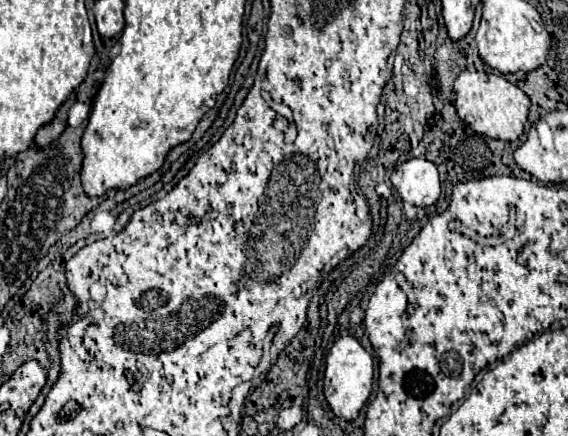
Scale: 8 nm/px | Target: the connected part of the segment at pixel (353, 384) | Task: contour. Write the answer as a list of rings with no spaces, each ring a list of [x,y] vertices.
[[[352,335],[338,337],[326,357],[326,375],[324,375],[324,397],[334,411],[334,415],[342,419],[356,419],[360,409],[366,405],[370,391],[373,389],[374,361],[370,353],[360,345],[360,341]]]

